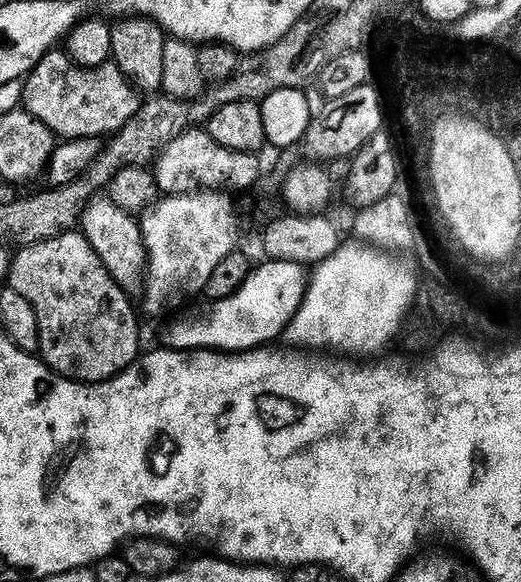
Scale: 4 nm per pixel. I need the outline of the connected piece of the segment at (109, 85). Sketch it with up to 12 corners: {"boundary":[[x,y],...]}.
{"boundary":[[49,60],[23,106],[63,142],[116,135],[139,92],[115,62],[72,65]]}

